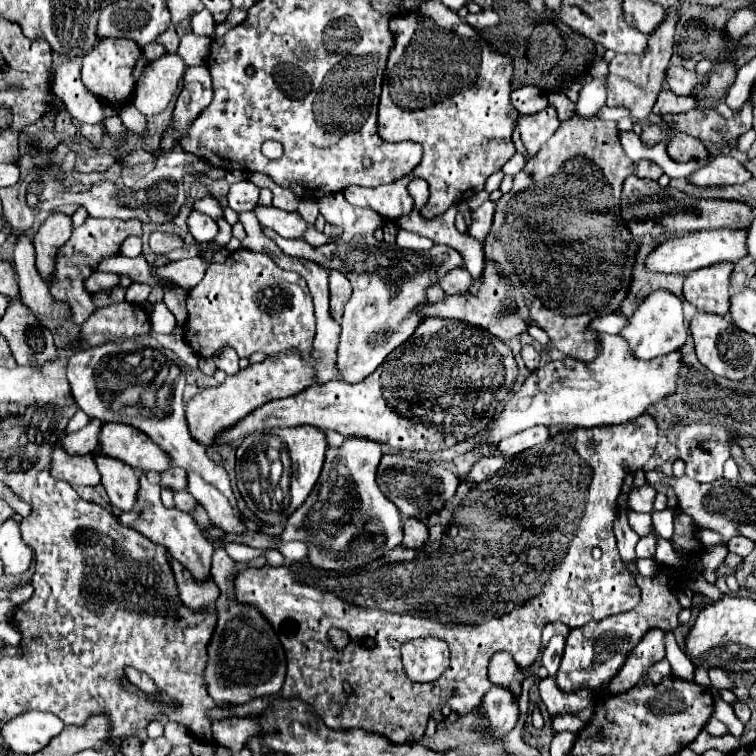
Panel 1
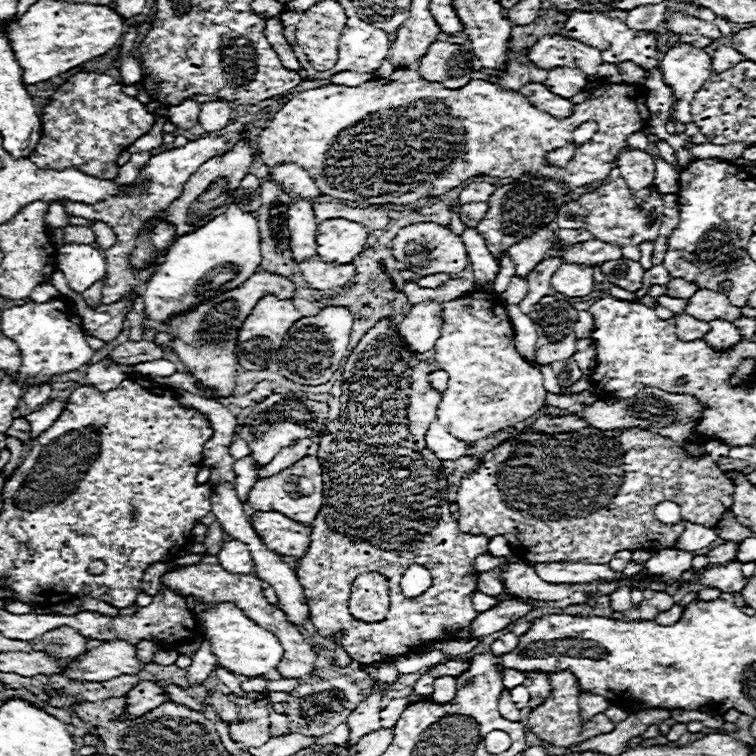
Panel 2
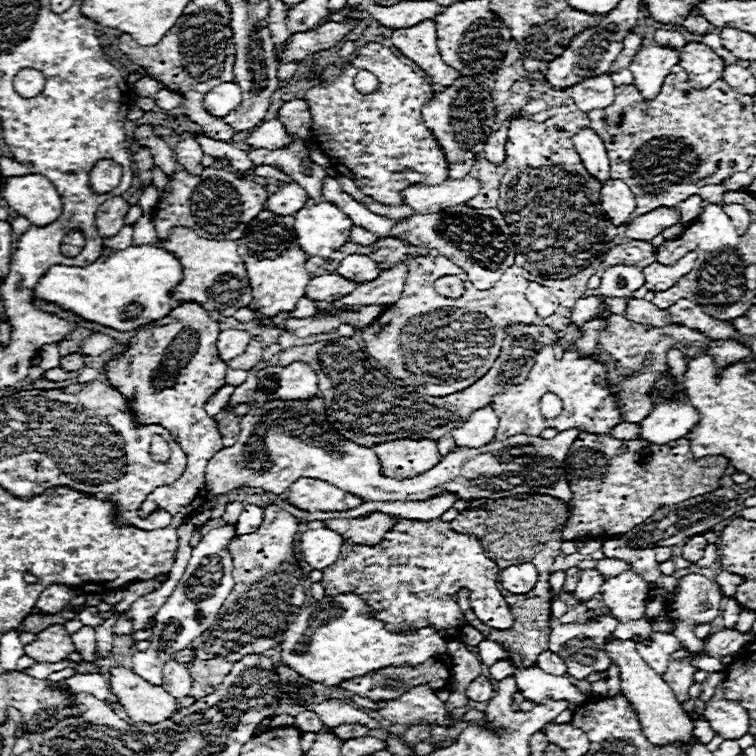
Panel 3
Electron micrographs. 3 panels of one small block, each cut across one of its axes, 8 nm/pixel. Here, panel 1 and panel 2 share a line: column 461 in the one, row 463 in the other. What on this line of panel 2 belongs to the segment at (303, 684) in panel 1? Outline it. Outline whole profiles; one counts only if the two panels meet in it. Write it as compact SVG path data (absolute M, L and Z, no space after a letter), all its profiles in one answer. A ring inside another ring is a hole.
M582 428L578 432L566 432L566 434L522 434L518 440L508 440L502 446L490 450L484 454L482 464L476 472L468 474L462 478L460 490L458 490L458 526L462 532L472 532L472 534L486 534L488 538L494 536L504 536L514 552L514 556L530 562L530 564L550 564L550 562L582 562L582 564L608 564L616 552L620 550L662 550L662 548L672 548L678 538L684 532L682 524L662 524L654 516L654 506L662 500L672 500L678 506L682 506L682 518L692 524L702 524L706 528L714 528L722 514L732 506L732 494L734 494L734 484L726 478L726 474L712 462L710 456L702 458L688 458L684 456L682 448L664 436L652 434L648 430L632 428L632 430L616 430L616 432L596 432L594 428Z

